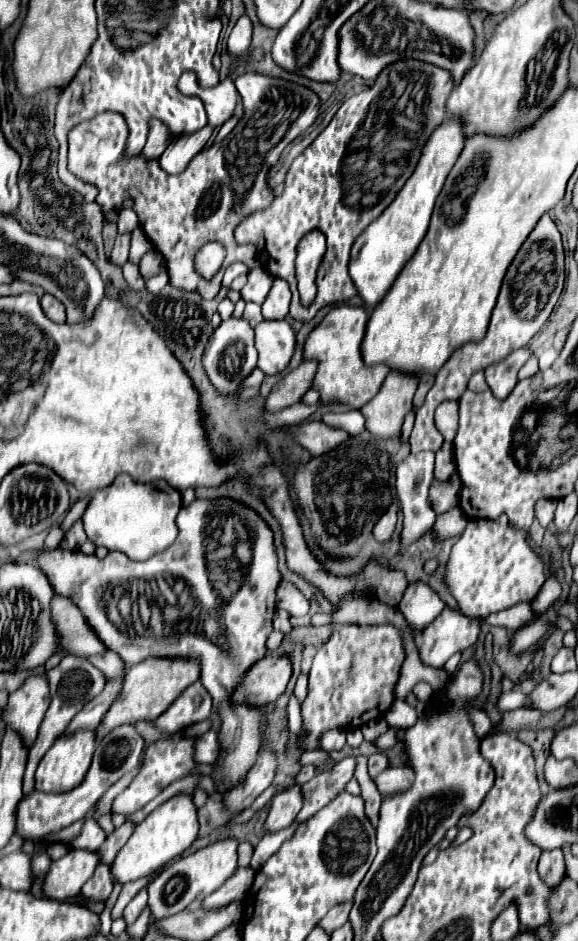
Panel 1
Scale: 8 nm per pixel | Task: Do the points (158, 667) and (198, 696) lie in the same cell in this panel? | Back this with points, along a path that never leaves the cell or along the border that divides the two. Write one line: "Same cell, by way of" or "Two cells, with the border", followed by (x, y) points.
Two cells, with the border (154, 721), (163, 712), (166, 712), (171, 707), (171, 704), (191, 684), (200, 680)

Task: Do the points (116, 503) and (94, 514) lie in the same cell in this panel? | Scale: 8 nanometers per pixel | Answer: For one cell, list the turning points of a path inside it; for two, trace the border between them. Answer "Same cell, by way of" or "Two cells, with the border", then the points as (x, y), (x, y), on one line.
Same cell, by way of (105, 507)

